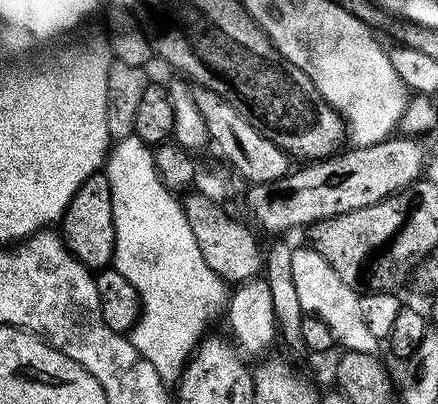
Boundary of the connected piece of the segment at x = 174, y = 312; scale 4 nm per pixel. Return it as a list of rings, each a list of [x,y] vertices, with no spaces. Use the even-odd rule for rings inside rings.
[[[132,135],[114,142],[107,154],[105,172],[109,179],[109,191],[113,191],[113,223],[115,224],[115,259],[113,265],[114,268],[119,270],[121,275],[125,275],[125,279],[129,279],[129,283],[133,283],[133,287],[137,287],[137,295],[139,296],[139,308],[141,310],[139,322],[132,327],[129,339],[133,343],[135,350],[137,350],[146,361],[153,363],[157,375],[163,382],[178,382],[179,378],[183,375],[184,369],[186,369],[189,364],[189,358],[192,356],[193,350],[200,344],[201,338],[204,336],[202,333],[206,331],[207,324],[210,323],[211,317],[217,316],[218,313],[220,316],[221,310],[227,305],[229,298],[228,286],[225,284],[222,277],[215,274],[213,270],[210,269],[209,265],[205,263],[205,259],[202,258],[197,239],[194,238],[193,231],[190,230],[186,216],[183,214],[183,206],[180,198],[163,185],[163,181],[158,175],[157,167],[154,165],[152,150],[140,137]]]

